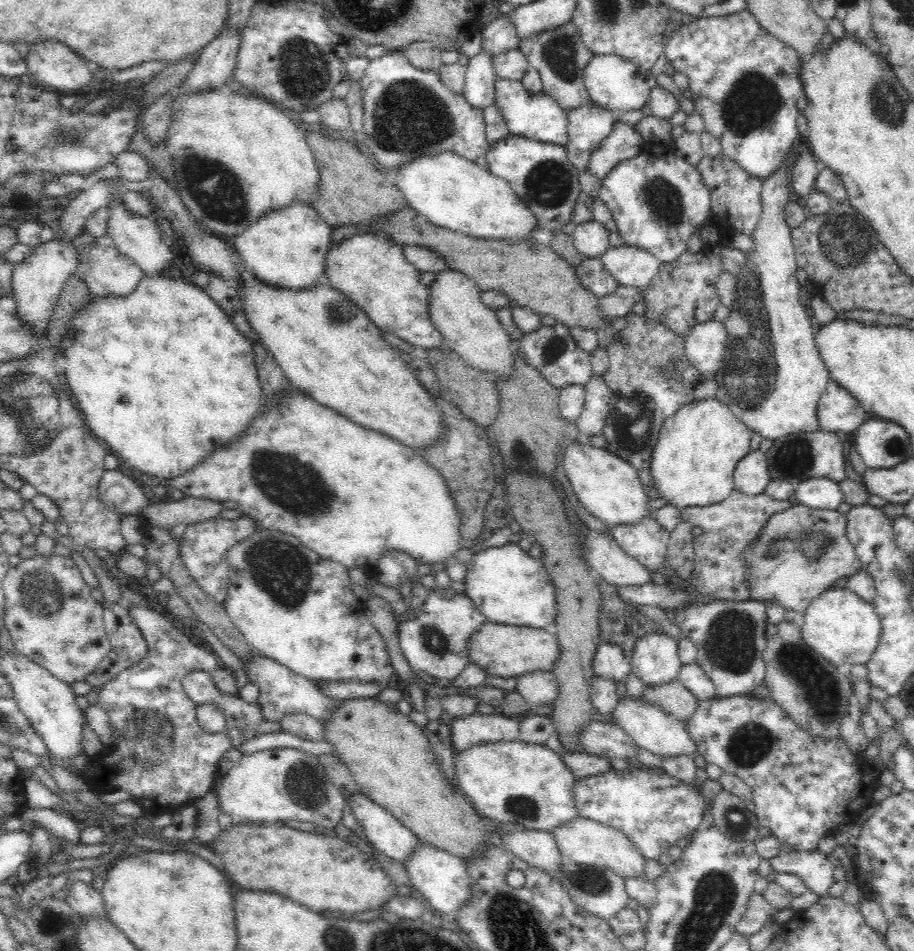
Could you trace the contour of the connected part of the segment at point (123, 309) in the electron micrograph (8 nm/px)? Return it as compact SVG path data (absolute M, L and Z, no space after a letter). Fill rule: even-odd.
M143 277L136 290L129 295L93 297L81 311L73 316L69 337L61 340L61 354L66 358L66 378L70 390L74 392L76 406L82 410L86 418L85 425L100 440L104 440L118 456L122 456L125 460L124 464L130 464L136 472L140 470L144 474L156 476L158 482L162 484L195 469L213 453L213 450L218 450L229 442L237 441L264 406L263 390L258 378L252 341L234 326L228 315L211 296L208 296L199 286L186 283L177 277Z

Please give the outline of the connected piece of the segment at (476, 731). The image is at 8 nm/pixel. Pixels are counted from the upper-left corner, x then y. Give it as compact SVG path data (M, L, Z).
M498 711L491 715L474 713L455 718L451 728L451 742L456 753L478 744L514 742L519 738L519 722L504 717Z

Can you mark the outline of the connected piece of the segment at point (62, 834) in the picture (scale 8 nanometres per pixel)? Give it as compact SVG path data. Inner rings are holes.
M26 808L22 816L23 822L29 822L47 829L53 838L78 842L81 825L71 815L59 813L54 809Z

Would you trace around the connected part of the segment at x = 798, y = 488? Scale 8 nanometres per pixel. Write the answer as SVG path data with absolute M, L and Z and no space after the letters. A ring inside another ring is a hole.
M808 478L795 486L792 499L813 509L836 510L844 502L844 495L839 482L831 478Z

